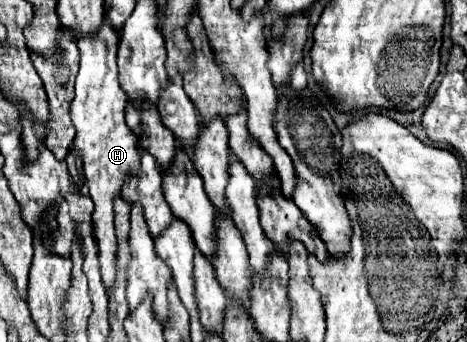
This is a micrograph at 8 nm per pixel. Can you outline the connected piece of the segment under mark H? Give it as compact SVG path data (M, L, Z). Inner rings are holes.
M104 21L100 31L96 33L96 37L80 37L78 39L78 49L80 49L80 69L76 75L76 97L70 103L70 117L72 117L72 125L76 129L76 137L72 141L70 153L66 157L66 165L68 165L68 173L72 177L72 183L82 183L84 187L88 187L90 199L94 201L94 211L92 211L92 229L94 229L94 237L98 243L98 251L100 251L100 267L102 267L102 281L108 289L108 293L112 291L112 285L116 283L116 237L114 237L114 201L122 189L122 185L126 183L126 177L130 177L132 173L136 173L136 169L140 167L140 151L138 151L138 141L132 135L132 131L128 129L126 121L124 121L124 107L128 97L124 95L120 83L118 83L118 67L116 67L116 51L118 51L118 35L116 31ZM76 161L82 163L82 181L78 175L78 165Z

